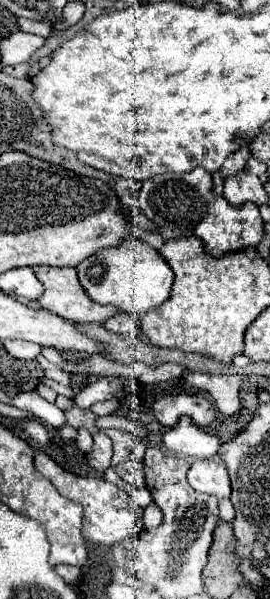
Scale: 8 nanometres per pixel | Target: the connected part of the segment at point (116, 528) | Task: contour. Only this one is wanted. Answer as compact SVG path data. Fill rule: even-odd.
M38 453L36 457L36 469L52 481L52 485L58 489L60 495L80 503L84 507L84 529L82 529L82 535L86 541L90 543L96 543L96 545L106 545L106 547L112 547L124 539L128 539L132 535L132 529L134 529L134 521L136 521L136 513L130 505L130 497L118 489L116 485L104 481L104 479L98 479L98 477L78 477L74 473L68 473L64 471L54 459L50 459L46 453Z

